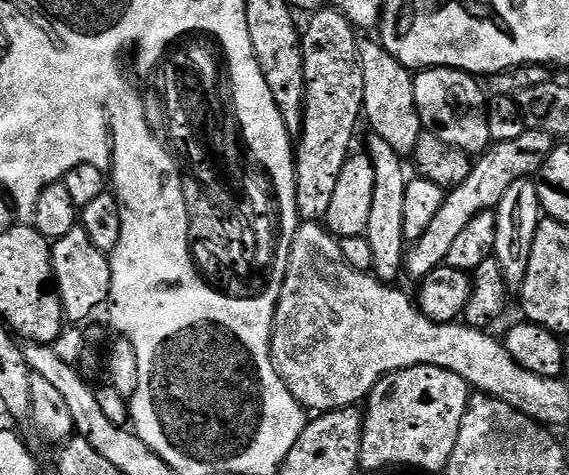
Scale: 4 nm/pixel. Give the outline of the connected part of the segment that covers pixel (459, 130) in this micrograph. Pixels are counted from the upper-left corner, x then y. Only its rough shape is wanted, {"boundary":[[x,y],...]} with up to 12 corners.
{"boundary":[[462,69],[419,70],[425,130],[470,155],[493,144],[485,86]]}

